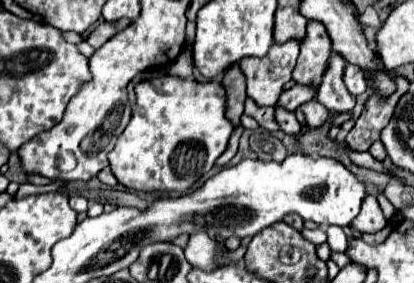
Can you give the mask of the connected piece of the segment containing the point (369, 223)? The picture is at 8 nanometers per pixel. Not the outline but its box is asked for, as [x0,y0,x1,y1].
[350,196,386,234]

